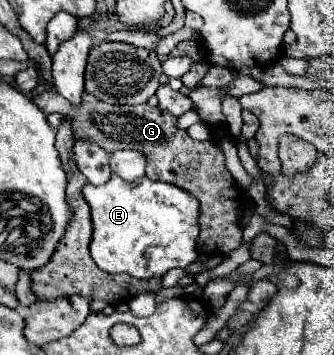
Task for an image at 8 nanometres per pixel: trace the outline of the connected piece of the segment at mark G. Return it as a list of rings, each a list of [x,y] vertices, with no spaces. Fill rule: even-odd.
[[[43,90],[37,96],[33,96],[33,102],[43,114],[63,114],[73,126],[75,140],[93,142],[101,146],[105,152],[115,152],[119,148],[135,148],[143,152],[147,158],[147,178],[169,182],[191,192],[201,204],[197,238],[199,252],[227,254],[241,246],[243,230],[237,226],[237,210],[243,204],[243,192],[237,188],[233,176],[225,168],[223,150],[215,142],[191,140],[187,132],[177,130],[177,118],[173,114],[149,104],[113,106],[97,100],[91,94],[85,94],[81,108],[73,108],[61,94],[49,90]]]

